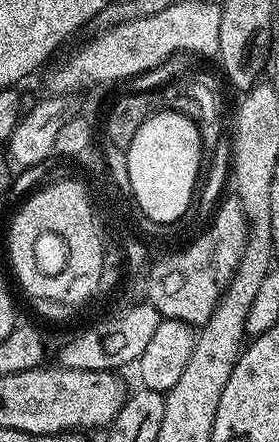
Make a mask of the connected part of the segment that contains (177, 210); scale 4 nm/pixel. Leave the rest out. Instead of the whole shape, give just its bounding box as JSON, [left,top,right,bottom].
[125,108,203,224]

